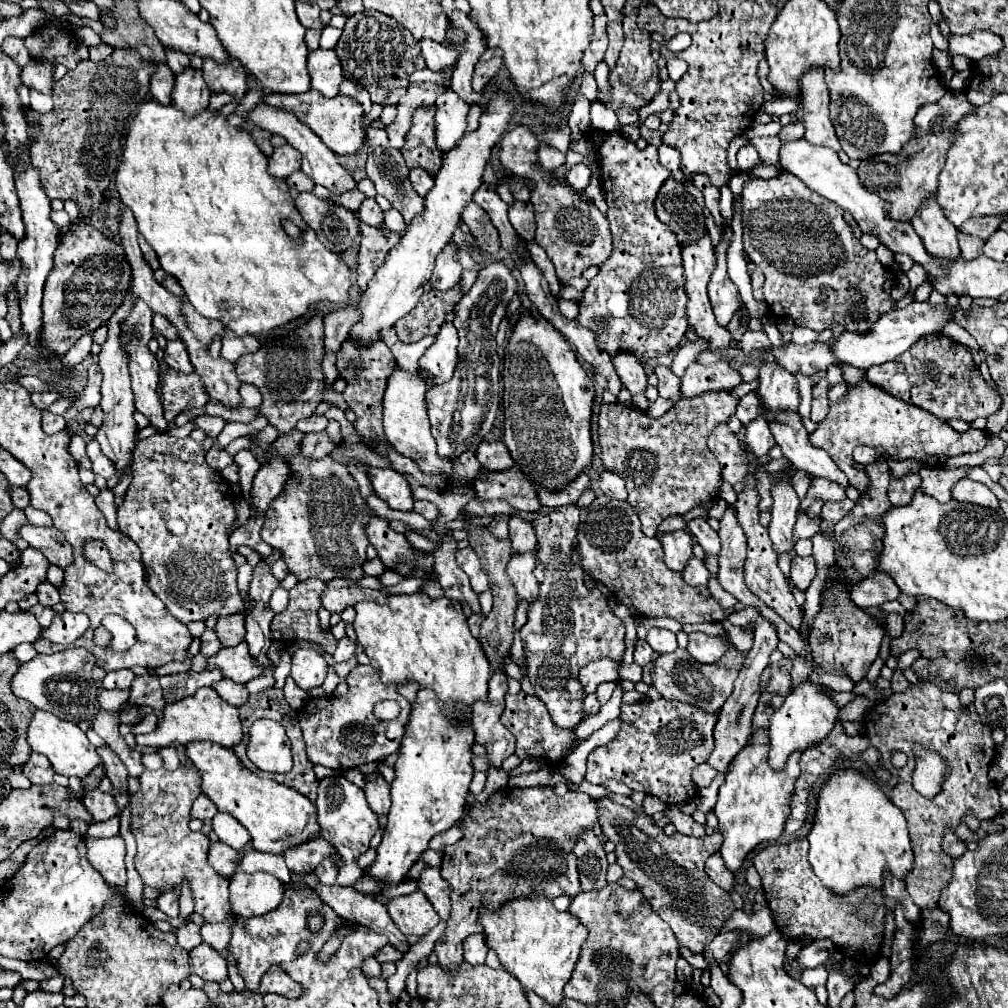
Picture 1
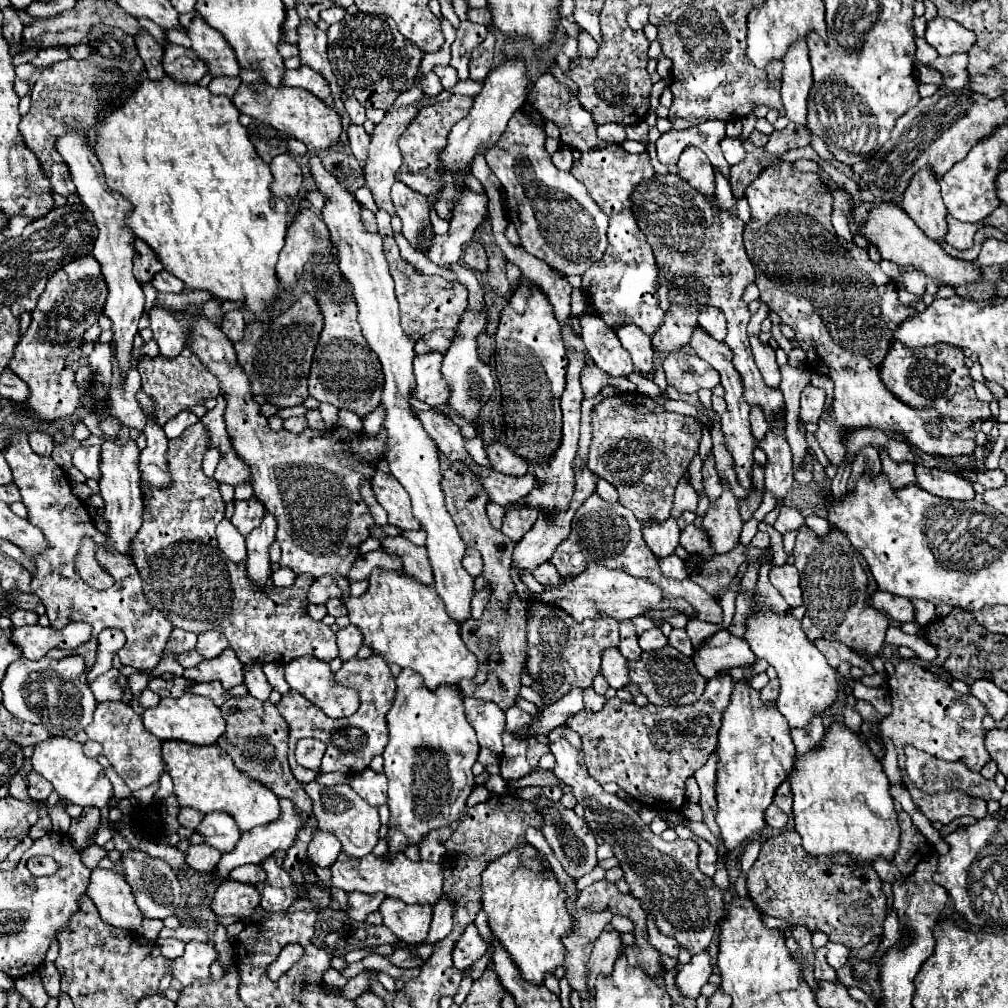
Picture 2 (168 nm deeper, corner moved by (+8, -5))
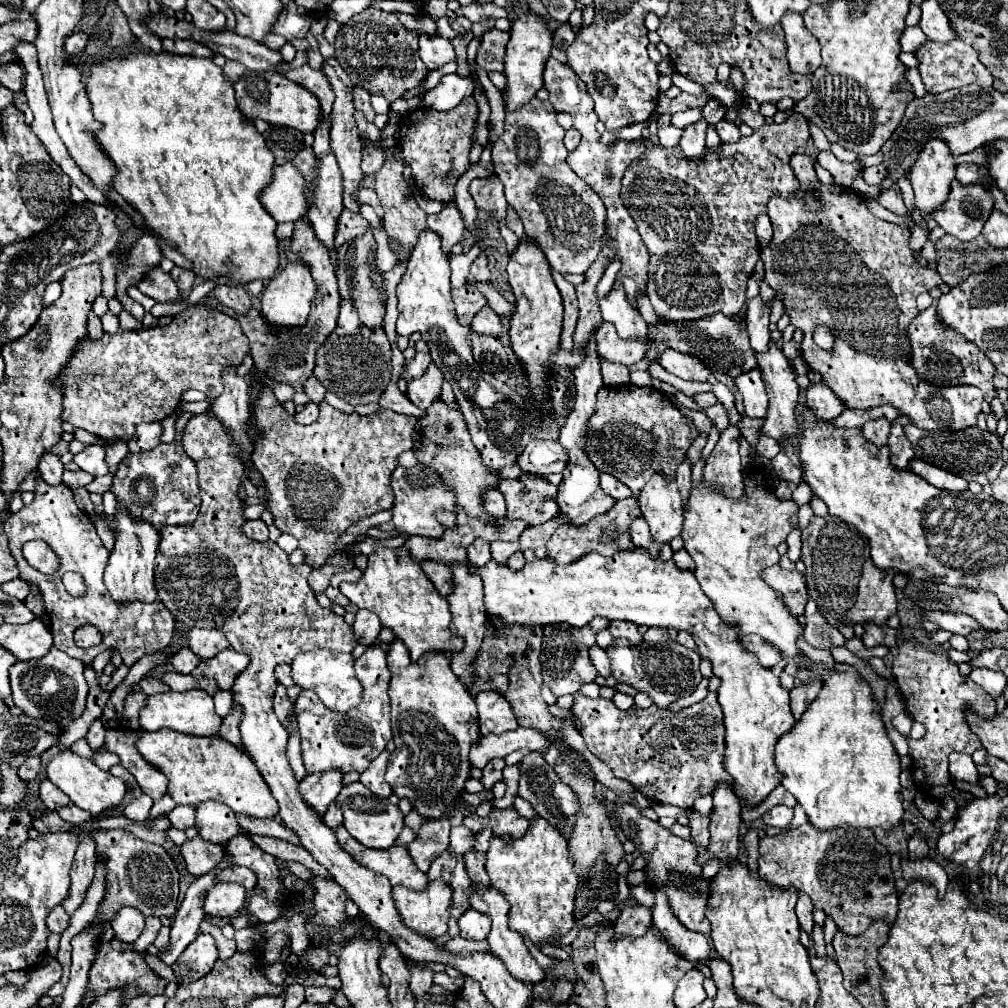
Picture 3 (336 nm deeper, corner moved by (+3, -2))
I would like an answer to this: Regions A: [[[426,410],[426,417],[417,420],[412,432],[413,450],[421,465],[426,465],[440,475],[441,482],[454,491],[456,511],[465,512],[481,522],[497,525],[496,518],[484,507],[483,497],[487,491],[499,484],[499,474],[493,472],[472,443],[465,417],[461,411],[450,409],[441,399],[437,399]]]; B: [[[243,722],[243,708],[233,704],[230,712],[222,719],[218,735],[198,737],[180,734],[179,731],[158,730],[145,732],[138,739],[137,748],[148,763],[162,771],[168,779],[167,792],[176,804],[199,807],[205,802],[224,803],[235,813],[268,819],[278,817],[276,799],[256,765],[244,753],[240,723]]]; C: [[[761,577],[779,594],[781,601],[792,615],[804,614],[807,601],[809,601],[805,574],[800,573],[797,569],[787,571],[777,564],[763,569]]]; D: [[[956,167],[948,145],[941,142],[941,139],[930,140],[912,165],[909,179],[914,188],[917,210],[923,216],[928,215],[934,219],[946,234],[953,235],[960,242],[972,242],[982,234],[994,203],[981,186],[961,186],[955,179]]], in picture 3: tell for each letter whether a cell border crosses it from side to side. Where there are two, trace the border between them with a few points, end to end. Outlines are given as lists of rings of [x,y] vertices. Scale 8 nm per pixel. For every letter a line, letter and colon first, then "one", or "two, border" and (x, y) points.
A: one
B: two, border (217, 735), (230, 742), (242, 748)
C: one
D: two, border (954, 177), (951, 181), (950, 193), (946, 203), (940, 210), (936, 210), (928, 215)

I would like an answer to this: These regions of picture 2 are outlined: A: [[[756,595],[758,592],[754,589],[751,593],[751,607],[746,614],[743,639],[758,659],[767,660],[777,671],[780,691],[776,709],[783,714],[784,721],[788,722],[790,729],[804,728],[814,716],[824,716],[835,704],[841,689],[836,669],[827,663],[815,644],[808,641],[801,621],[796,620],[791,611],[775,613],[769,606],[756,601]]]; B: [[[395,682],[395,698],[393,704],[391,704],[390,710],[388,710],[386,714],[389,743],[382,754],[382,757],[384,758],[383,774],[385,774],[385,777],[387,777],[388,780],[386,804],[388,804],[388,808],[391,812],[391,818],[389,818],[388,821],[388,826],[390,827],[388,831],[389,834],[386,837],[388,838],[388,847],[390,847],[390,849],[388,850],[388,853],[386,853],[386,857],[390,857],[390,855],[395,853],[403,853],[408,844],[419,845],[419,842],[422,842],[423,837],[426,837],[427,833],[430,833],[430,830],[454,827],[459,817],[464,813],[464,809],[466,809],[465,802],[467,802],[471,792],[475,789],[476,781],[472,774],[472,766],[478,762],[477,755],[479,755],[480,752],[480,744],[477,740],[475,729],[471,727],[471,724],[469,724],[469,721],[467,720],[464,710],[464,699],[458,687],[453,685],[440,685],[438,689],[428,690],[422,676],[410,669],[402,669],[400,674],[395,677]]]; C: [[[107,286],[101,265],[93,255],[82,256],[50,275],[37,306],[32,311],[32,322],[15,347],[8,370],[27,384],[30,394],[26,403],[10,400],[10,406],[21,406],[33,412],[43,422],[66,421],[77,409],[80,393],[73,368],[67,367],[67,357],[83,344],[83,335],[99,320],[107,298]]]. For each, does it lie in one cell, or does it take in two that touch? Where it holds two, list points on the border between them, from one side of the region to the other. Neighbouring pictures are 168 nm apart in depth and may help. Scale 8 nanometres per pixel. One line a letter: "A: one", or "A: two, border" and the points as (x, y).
A: one
B: one
C: one

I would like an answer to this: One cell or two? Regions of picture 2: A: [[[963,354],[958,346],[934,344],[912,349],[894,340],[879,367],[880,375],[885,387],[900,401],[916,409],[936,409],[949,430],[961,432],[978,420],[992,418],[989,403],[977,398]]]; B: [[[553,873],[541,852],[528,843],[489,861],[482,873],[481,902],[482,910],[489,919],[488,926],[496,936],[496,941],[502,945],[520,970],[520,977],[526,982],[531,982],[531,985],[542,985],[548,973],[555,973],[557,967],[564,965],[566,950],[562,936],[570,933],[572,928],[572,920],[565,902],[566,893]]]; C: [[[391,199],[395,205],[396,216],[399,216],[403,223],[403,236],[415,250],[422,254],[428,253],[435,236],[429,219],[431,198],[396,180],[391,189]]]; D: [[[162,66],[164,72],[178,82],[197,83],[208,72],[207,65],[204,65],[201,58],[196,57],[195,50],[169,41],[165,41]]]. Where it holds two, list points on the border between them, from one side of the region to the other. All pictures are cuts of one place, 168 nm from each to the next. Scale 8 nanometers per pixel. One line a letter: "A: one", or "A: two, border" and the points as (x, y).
A: one
B: one
C: one
D: one

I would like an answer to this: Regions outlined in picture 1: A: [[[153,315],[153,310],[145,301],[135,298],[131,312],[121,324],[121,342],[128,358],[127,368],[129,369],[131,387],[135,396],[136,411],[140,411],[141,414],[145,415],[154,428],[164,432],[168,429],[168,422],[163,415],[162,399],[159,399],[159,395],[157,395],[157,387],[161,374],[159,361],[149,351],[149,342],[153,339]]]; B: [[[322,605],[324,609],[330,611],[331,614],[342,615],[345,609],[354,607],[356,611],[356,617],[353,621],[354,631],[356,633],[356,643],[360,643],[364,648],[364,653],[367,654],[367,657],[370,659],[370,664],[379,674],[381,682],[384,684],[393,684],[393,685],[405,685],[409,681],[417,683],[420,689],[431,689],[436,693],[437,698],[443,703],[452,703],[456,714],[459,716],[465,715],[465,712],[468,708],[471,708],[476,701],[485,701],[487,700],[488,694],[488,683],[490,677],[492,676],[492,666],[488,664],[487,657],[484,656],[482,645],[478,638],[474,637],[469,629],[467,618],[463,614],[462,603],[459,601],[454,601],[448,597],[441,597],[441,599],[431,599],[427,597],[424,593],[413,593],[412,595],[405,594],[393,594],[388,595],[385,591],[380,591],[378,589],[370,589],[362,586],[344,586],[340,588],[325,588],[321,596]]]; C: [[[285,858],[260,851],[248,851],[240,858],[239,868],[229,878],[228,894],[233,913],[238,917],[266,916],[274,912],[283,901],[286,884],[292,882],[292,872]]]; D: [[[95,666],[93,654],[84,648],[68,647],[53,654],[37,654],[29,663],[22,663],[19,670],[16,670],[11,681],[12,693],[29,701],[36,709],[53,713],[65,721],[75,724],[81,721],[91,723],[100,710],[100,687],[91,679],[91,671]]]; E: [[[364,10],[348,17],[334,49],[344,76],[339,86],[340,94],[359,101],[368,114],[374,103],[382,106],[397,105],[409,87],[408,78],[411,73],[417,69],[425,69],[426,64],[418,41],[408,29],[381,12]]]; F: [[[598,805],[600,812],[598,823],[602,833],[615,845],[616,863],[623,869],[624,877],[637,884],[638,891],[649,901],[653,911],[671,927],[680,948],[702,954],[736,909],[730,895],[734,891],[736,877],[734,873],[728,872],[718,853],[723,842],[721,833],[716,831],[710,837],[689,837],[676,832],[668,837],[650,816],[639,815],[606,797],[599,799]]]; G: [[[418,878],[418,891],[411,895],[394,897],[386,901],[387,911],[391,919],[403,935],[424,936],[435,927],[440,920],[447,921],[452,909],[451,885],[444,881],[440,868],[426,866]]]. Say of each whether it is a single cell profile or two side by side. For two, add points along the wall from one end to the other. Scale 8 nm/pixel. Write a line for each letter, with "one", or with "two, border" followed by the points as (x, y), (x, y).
A: one
B: two, border (388, 595), (386, 601), (381, 604), (362, 600), (353, 606)
C: two, border (239, 868), (247, 872), (268, 872), (285, 884)
D: one
E: two, border (344, 80), (350, 80), (362, 87), (369, 94), (370, 100), (373, 103)
F: two, border (717, 853), (715, 852), (704, 863), (703, 868), (716, 884), (729, 893)
G: two, border (418, 891), (425, 895), (440, 919)

